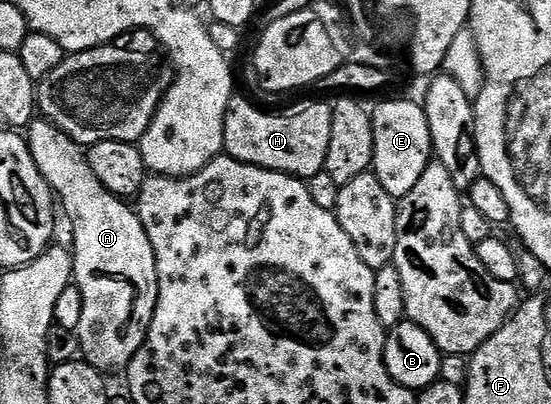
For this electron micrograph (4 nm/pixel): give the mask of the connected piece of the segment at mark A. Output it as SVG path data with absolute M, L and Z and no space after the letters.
M36 120L26 127L27 147L31 150L33 160L41 176L50 184L52 191L72 218L71 226L75 229L75 246L73 245L73 282L81 292L81 324L78 328L79 349L82 357L90 366L98 370L126 371L133 356L143 347L143 341L153 320L153 312L160 309L159 269L155 263L153 244L141 224L138 213L131 210L126 201L117 194L111 194L97 180L97 172L89 164L84 147L79 147L67 134L59 131L56 123Z

